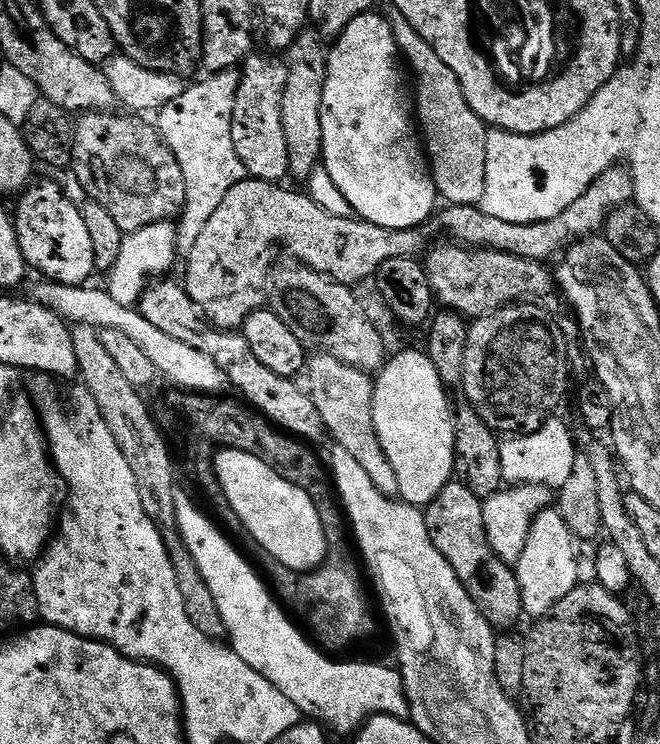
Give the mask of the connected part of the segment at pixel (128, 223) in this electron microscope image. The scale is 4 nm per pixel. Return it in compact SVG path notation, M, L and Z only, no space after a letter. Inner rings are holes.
M112 110L106 112L86 112L75 121L74 131L72 134L72 163L70 165L70 172L73 172L73 174L76 175L77 182L80 183L82 187L84 187L85 193L83 195L89 200L96 200L102 206L106 206L106 210L109 211L111 215L113 215L114 222L118 222L118 226L126 234L130 232L137 232L138 230L142 230L151 224L168 222L173 218L179 217L184 211L184 205L187 202L187 198L186 181L183 178L182 168L180 167L178 160L171 152L171 150L168 149L167 143L160 136L159 131L157 131L157 129L153 127L151 123L148 125L147 122L144 121L147 119L137 118L132 114L115 116L116 114L117 113Z

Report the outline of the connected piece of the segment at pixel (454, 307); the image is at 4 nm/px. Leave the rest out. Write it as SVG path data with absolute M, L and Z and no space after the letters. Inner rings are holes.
M455 242L447 243L427 253L426 267L433 297L459 316L489 316L507 304L532 302L543 292L553 291L553 273L549 269L547 272L544 269L547 267L539 260L518 258L509 252L495 252L489 248L465 248Z

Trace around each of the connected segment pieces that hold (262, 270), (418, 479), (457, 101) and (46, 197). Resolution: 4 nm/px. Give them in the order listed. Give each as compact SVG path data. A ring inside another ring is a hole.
M247 178L238 182L222 199L222 204L211 215L210 222L206 224L202 234L198 234L190 249L187 255L188 273L182 276L182 283L211 327L221 330L243 329L246 318L265 307L264 287L268 284L268 271L283 252L293 256L296 259L293 261L299 262L303 267L328 273L328 277L339 284L357 286L363 280L371 281L382 262L390 258L416 258L421 255L420 251L423 253L429 247L427 227L394 230L386 226L374 226L351 215L335 216L334 213L327 212L318 201L284 187L288 186L271 180Z
M424 350L400 352L393 360L391 357L374 383L374 426L390 466L398 474L399 499L427 506L453 479L456 466L456 426L449 389L438 378L438 370Z
M392 10L387 13L387 17L392 23L394 38L400 47L401 57L406 61L411 75L413 77L416 75L420 79L420 85L415 85L414 88L414 111L418 117L422 144L426 149L439 199L448 200L444 202L449 205L479 205L482 194L486 190L486 138L489 129L484 121L478 118L478 114L474 114L474 110L470 110L470 102L466 102L466 94L462 94L458 74L454 74L454 70L450 70L450 66L446 66L446 62L442 62L442 58L438 58L438 54L434 54L434 46L430 46L430 42L426 42L418 35L414 26L410 26L410 22L406 22L402 13Z
M33 183L19 197L20 209L14 212L14 223L16 225L16 237L18 246L24 255L25 265L29 269L37 268L45 281L53 284L78 284L87 285L91 276L96 272L96 255L94 254L94 241L86 230L86 222L80 213L80 204L72 201L62 189L56 184Z

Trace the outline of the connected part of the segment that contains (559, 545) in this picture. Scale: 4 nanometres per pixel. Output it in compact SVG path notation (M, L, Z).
M545 510L536 516L530 526L530 534L526 538L526 550L522 550L522 558L514 566L520 589L522 590L522 606L524 616L543 618L570 590L581 583L580 560L576 557L578 540L573 536L570 526L566 524L556 510Z

